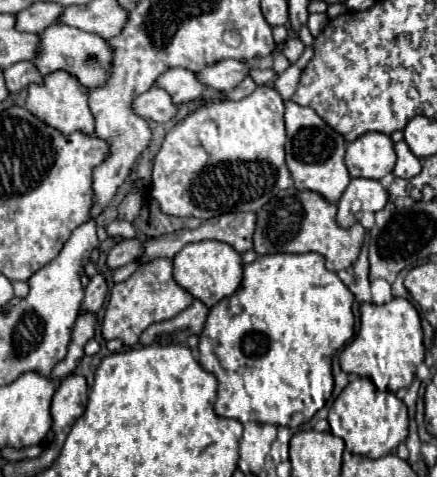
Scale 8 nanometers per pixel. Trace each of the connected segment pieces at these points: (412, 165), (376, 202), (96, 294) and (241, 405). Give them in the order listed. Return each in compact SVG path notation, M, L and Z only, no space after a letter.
M405 141L395 143L395 153L397 153L397 163L395 163L395 169L393 169L395 177L411 179L411 177L415 177L421 171L419 159L411 153L411 149L407 147Z
M351 179L337 203L337 225L355 225L365 211L381 211L387 203L387 191L375 179Z
M97 273L91 277L89 285L85 287L85 299L83 299L81 309L97 313L105 301L105 295L107 295L107 281L101 273Z
M275 253L275 255L257 257L253 263L245 265L243 267L243 281L241 281L239 289L229 299L225 299L219 305L209 309L209 317L207 317L205 327L199 335L199 363L205 371L213 373L217 377L217 383L219 383L215 413L219 417L231 417L231 419L237 419L241 423L257 421L257 423L271 423L271 425L277 425L277 427L297 427L297 425L309 421L325 405L325 401L333 393L331 353L323 353L323 351L337 351L355 333L355 329L353 329L355 321L353 321L351 305L353 305L353 293L349 293L349 289L341 283L337 273L325 269L325 259L319 253L303 253L303 255Z

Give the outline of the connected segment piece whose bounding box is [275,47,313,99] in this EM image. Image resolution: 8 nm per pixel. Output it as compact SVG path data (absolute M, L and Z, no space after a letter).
M309 47L309 49L307 49L307 51L305 51L293 65L289 65L289 69L285 69L285 71L277 77L277 81L275 81L275 89L281 93L283 99L291 99L293 93L297 91L301 73L303 73L305 65L309 63L311 55L313 55L313 51L311 51L311 47Z

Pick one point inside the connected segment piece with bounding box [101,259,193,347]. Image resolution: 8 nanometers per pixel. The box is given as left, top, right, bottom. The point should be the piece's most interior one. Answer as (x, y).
(150, 295)

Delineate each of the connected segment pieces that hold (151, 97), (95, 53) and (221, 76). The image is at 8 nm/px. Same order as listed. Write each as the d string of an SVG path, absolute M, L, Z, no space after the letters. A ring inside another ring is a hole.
M151 87L149 91L141 93L133 103L131 103L131 109L143 117L145 121L169 121L175 113L177 113L177 107L173 105L171 97L163 91L163 89L157 89L157 87Z
M63 23L49 25L41 33L37 33L37 37L39 37L37 51L31 63L37 67L41 75L53 73L57 69L65 69L75 77L79 77L81 85L85 85L87 89L91 89L93 85L101 85L101 81L109 77L109 45L105 43L105 39Z
M223 59L219 63L207 65L205 69L201 69L197 73L197 79L217 91L229 91L233 87L237 87L239 81L243 81L249 73L249 67L245 67L245 63L235 61L235 59Z

